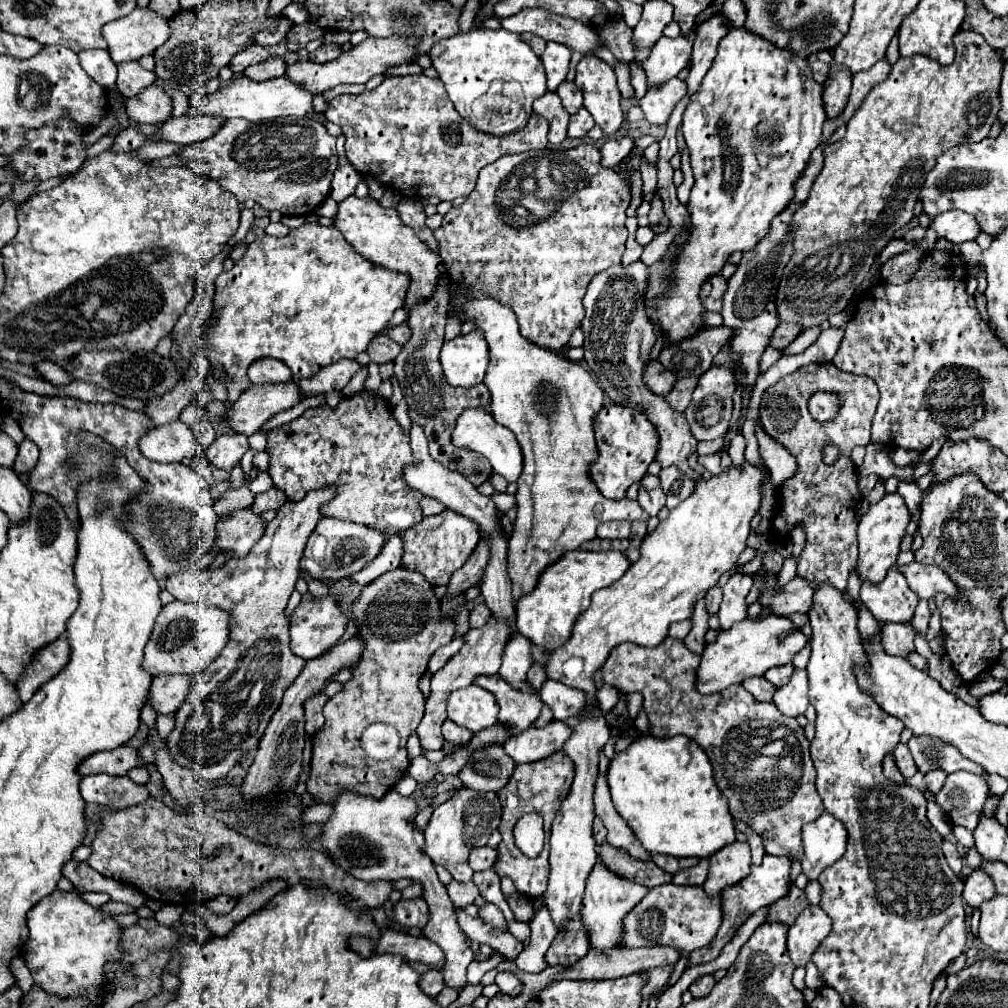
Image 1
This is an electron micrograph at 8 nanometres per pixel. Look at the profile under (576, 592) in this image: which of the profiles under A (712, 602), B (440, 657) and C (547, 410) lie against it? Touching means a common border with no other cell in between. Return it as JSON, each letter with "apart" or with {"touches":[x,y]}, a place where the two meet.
{"A":"apart","B":"apart","C":{"touches":[544,571]}}

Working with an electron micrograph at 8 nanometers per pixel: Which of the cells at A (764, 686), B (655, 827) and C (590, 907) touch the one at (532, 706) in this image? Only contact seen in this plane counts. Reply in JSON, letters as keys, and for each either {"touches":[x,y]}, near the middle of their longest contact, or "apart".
{"A":"apart","B":"apart","C":"apart"}

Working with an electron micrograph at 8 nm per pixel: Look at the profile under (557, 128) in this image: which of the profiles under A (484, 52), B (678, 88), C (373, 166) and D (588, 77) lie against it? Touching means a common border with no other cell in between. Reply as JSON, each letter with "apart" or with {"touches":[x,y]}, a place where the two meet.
{"A":{"touches":[537,99]},"B":"apart","C":{"touches":[547,124]},"D":"apart"}

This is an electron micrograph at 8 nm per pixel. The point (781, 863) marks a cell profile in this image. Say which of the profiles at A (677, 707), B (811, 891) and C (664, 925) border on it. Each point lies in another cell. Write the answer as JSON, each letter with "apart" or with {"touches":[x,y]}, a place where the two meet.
{"A":{"touches":[779,855]},"B":"apart","C":{"touches":[715,933]}}

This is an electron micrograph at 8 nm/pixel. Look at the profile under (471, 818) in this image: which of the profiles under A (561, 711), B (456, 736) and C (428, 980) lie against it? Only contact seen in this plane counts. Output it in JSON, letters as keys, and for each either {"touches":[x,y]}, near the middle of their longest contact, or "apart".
{"A":"apart","B":"apart","C":"apart"}

